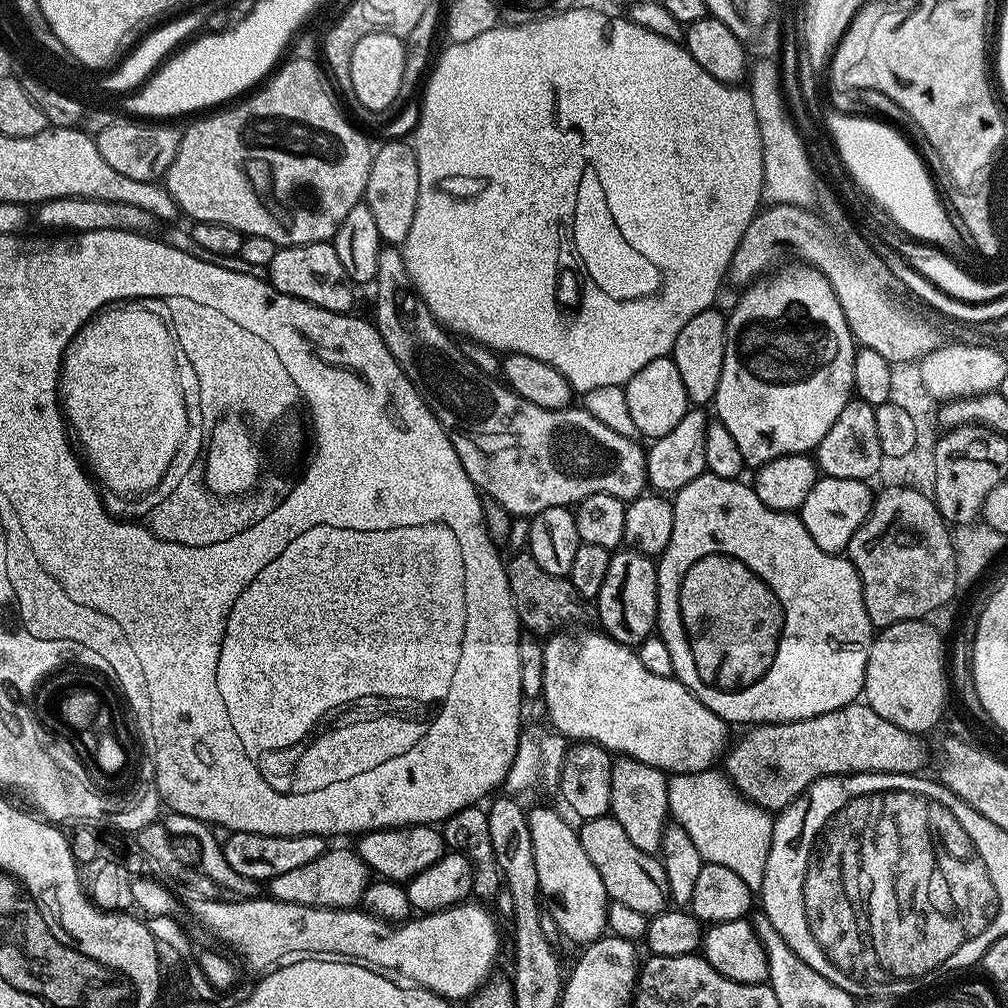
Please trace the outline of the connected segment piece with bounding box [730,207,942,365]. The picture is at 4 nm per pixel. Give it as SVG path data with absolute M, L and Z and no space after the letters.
M802 207L795 209L793 213L795 216L792 220L774 218L770 212L773 211L757 212L756 217L750 222L750 226L746 226L746 234L742 234L742 242L738 242L738 250L732 259L730 280L736 284L744 284L743 286L751 285L757 279L755 276L759 274L760 268L767 266L768 256L778 255L780 244L792 244L793 250L808 263L805 265L809 269L822 273L826 278L832 276L829 282L831 287L836 284L833 288L835 295L840 292L840 284L844 284L844 296L837 296L837 298L852 331L852 339L860 348L869 348L877 354L882 354L882 358L886 358L893 365L898 362L919 362L924 359L926 354L930 354L940 347L942 337L940 337L939 330L926 317L919 316L912 308L907 308L898 297L888 290L887 284L880 277L881 260L872 260L872 256L868 256L868 252L860 252L860 256L852 256L852 252L848 252L848 248L840 248L840 244L836 244L836 240L832 240L832 236L828 236L828 232L824 232L824 228L820 228L820 224L816 224L816 220L812 220L812 213L805 214Z

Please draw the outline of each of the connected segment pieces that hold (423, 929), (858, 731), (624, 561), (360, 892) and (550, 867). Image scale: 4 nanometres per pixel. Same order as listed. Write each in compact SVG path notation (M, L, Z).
M456 903L437 912L420 914L417 920L392 922L392 932L396 932L396 936L388 940L388 960L392 960L392 964L386 965L383 971L405 976L405 981L428 988L445 1000L459 1002L475 997L496 964L500 932L483 903L470 903Z
M867 702L848 704L839 710L830 710L830 714L818 714L805 720L785 724L758 724L745 732L748 733L733 748L731 745L727 749L722 768L740 795L772 814L793 804L796 797L823 776L853 776L855 772L889 772L910 776L919 773L924 764L924 752L916 741L919 739L913 733L902 730L902 726L886 722L882 714L874 714Z
M631 546L612 552L610 570L606 570L606 582L602 582L602 590L594 601L594 607L600 611L599 627L619 644L638 646L653 635L658 614L656 566L657 561L653 557L637 552Z
M329 847L314 862L305 862L286 874L267 881L267 895L278 902L314 906L315 908L355 908L363 901L364 890L370 882L370 869L351 847Z
M529 807L527 813L530 838L534 842L534 866L538 870L538 886L541 897L546 901L547 915L548 912L552 915L552 920L560 927L562 935L569 936L579 946L587 946L605 935L608 927L610 901L606 886L602 886L602 878L598 875L598 870L594 870L594 862L590 862L586 850L582 850L580 834L575 827L571 828L552 808Z

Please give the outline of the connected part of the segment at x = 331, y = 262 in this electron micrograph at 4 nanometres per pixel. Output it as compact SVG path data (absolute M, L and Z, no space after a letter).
M335 243L290 244L277 247L274 258L270 258L268 263L266 279L282 294L290 294L302 302L310 302L331 312L348 314L353 311L352 303L356 300L357 289L346 270L342 270Z

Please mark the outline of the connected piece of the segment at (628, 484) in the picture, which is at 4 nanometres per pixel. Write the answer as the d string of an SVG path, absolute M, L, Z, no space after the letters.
M381 247L375 288L374 323L396 367L404 371L406 378L410 378L413 386L420 391L421 398L428 403L429 410L444 425L456 456L461 459L472 483L512 517L531 518L542 510L575 506L590 498L590 494L603 492L631 502L645 491L648 484L648 458L645 449L640 449L641 445L637 441L616 434L583 407L546 410L542 406L534 406L534 402L526 402L526 398L512 391L507 384L487 376L474 366L474 362L468 361L459 343L451 340L453 337L445 331L439 320L432 317L419 292L412 287L404 253L399 247Z

